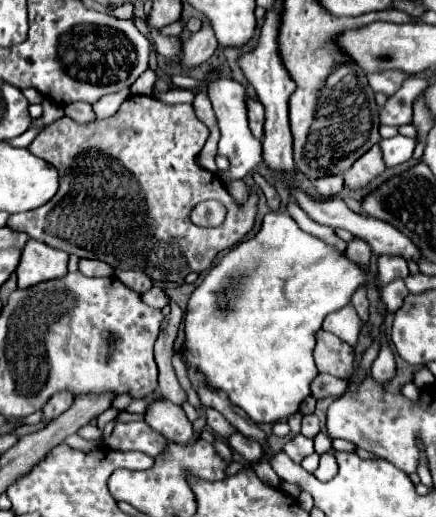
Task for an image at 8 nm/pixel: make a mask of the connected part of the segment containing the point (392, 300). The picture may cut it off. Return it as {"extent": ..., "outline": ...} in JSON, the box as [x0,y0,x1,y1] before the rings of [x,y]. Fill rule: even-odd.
{"extent":[381,280,407,312],"outline":[[[393,280],[393,282],[381,286],[381,300],[385,302],[389,312],[399,310],[399,306],[405,300],[405,296],[407,296],[407,288],[405,288],[403,280]]]}

